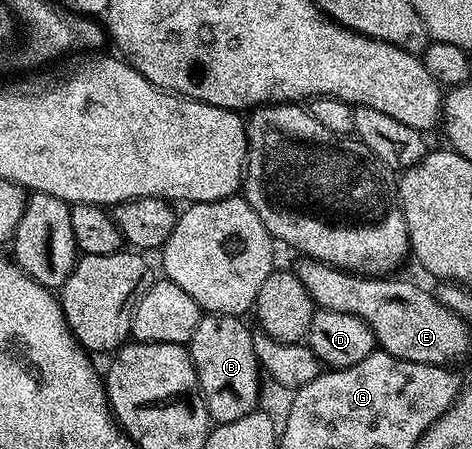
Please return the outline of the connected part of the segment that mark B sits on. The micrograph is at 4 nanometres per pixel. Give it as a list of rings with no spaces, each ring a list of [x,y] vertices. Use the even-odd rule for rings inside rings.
[[[205,313],[198,320],[198,328],[194,328],[194,336],[186,343],[192,363],[196,369],[196,384],[204,403],[208,409],[209,419],[213,423],[239,420],[254,409],[257,409],[260,398],[260,378],[262,369],[260,362],[254,354],[254,345],[251,339],[252,330],[244,323],[243,317],[235,314],[209,314]]]

